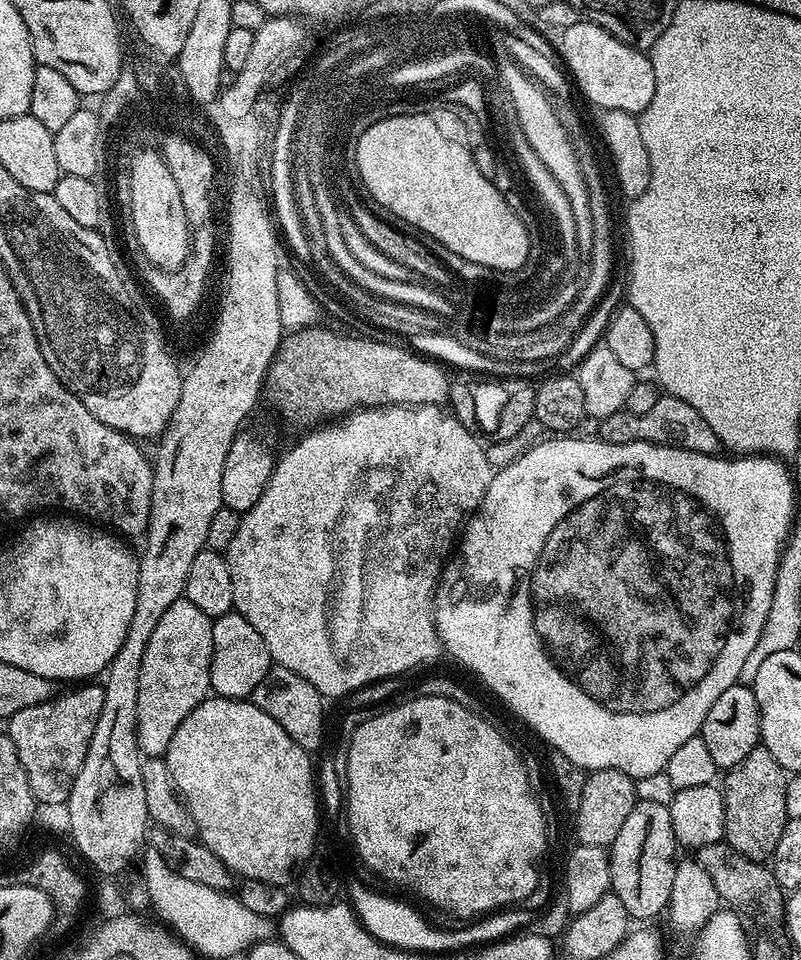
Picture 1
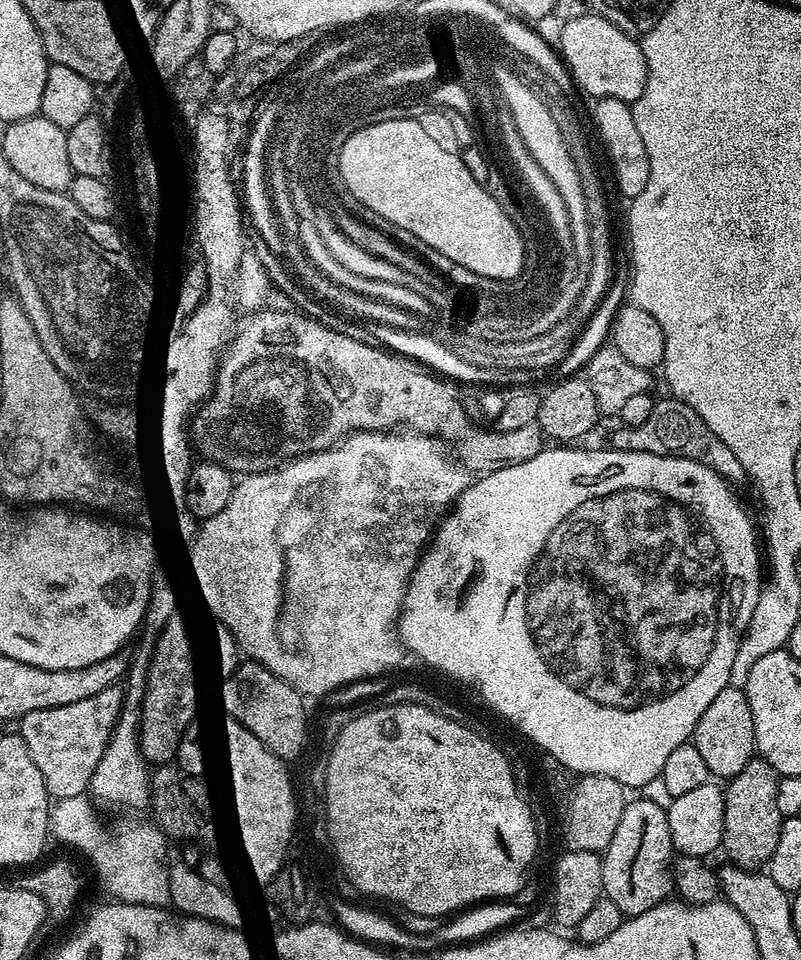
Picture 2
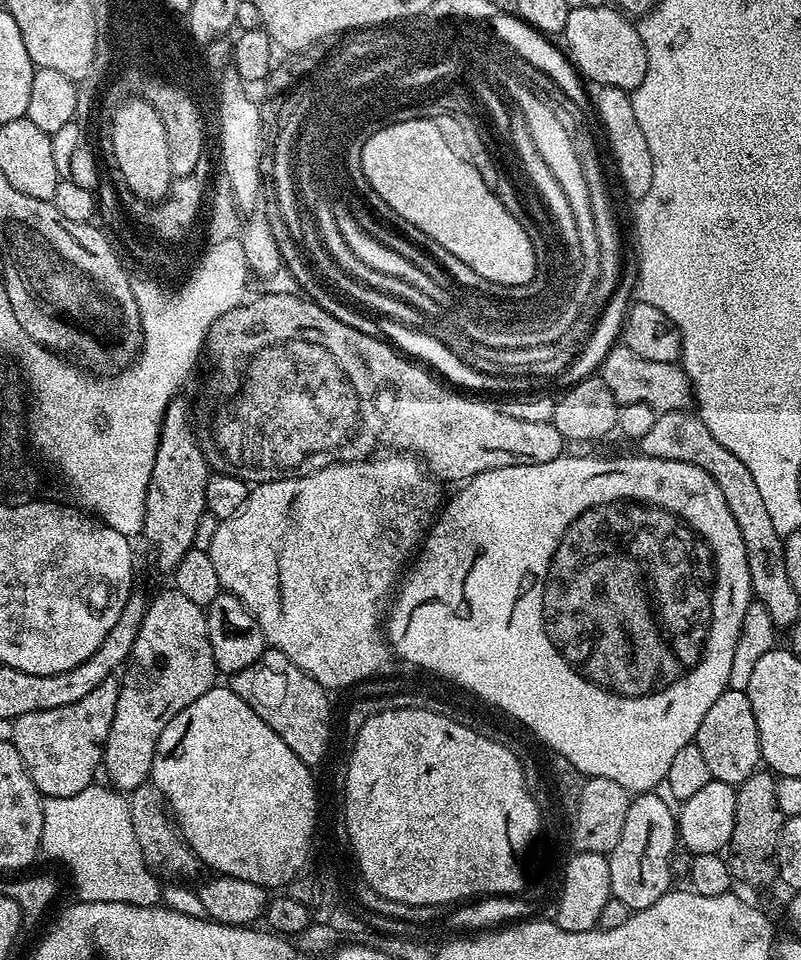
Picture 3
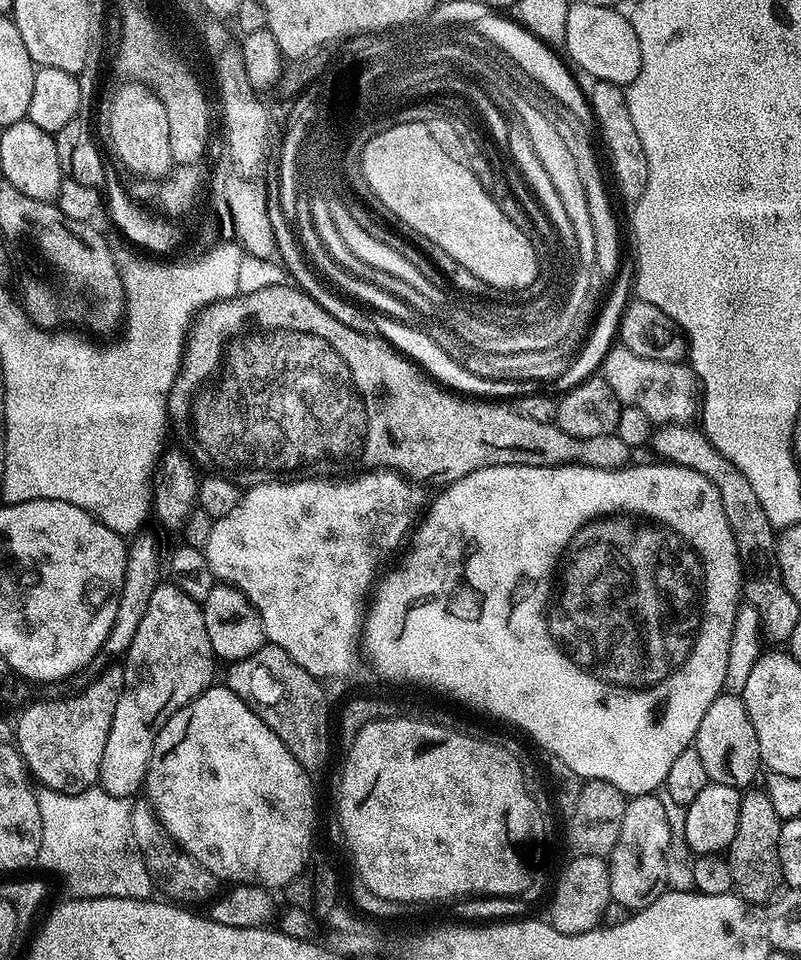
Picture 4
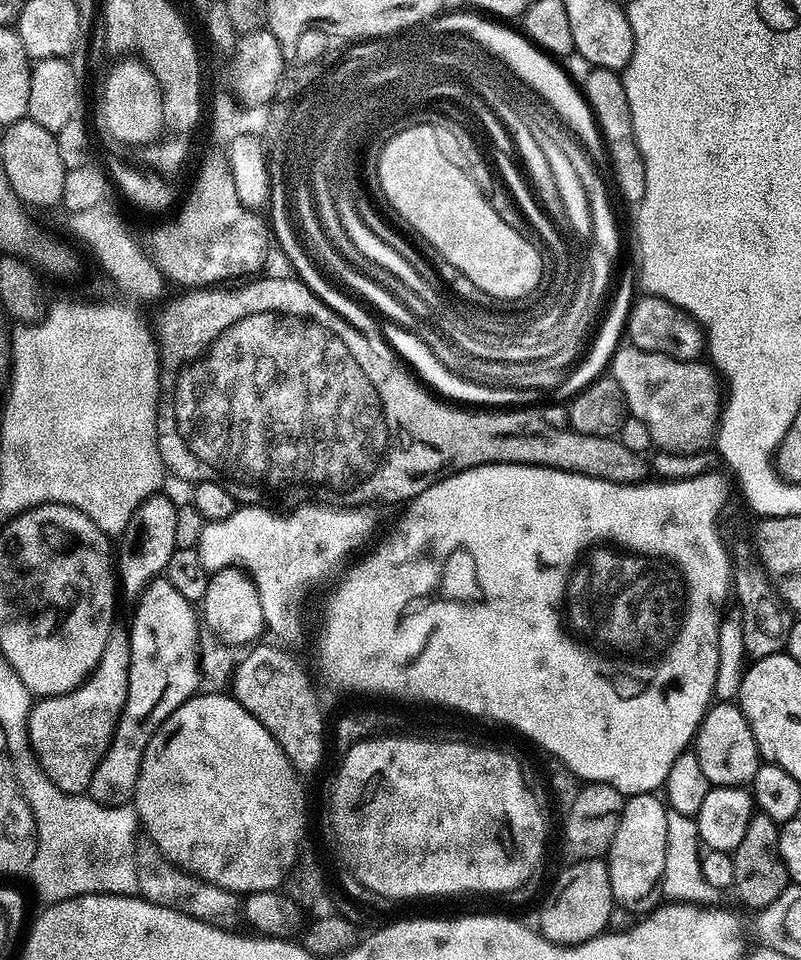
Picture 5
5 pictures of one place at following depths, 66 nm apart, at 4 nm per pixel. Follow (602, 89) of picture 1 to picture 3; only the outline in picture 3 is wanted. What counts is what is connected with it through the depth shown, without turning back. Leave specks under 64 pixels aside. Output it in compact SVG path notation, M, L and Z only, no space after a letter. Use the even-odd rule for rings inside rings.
M601 3L571 9L562 40L568 43L567 55L585 81L631 90L646 78L646 46L640 37L639 27L615 7L607 8Z

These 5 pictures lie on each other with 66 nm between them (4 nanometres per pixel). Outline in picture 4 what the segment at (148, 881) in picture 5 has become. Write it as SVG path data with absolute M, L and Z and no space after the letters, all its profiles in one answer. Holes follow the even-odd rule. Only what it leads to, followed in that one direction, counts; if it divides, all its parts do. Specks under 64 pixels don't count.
M140 798L133 803L130 830L134 830L136 848L140 851L140 858L146 866L153 885L159 891L161 888L168 895L165 897L169 901L179 902L184 906L196 906L192 904L205 903L207 905L217 899L222 888L221 881L217 880L214 874L210 874L206 866L190 858L176 845L174 838L162 826L162 822L156 816L156 811L152 809L147 799Z

